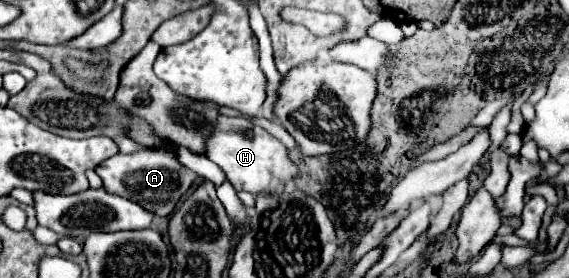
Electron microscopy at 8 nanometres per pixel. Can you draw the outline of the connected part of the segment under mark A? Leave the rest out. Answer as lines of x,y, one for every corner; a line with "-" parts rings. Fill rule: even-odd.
142,149
132,155
118,153
106,161
102,161
96,167
96,173
104,181
104,189
110,191
112,195
122,195
144,209
156,213
156,215
170,215
172,209
176,207
178,199
190,189
190,185
196,181
196,175
186,171
184,165
172,157
166,151
156,151
156,149

